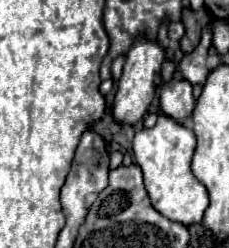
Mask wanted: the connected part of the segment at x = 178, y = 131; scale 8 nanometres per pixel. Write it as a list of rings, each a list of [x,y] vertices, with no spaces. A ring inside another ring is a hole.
[[[159,115],[155,127],[141,129],[133,139],[135,161],[143,171],[145,189],[153,207],[171,221],[183,225],[201,223],[203,209],[207,209],[207,189],[191,173],[191,157],[195,151],[195,133],[191,127],[177,123],[167,115]]]

